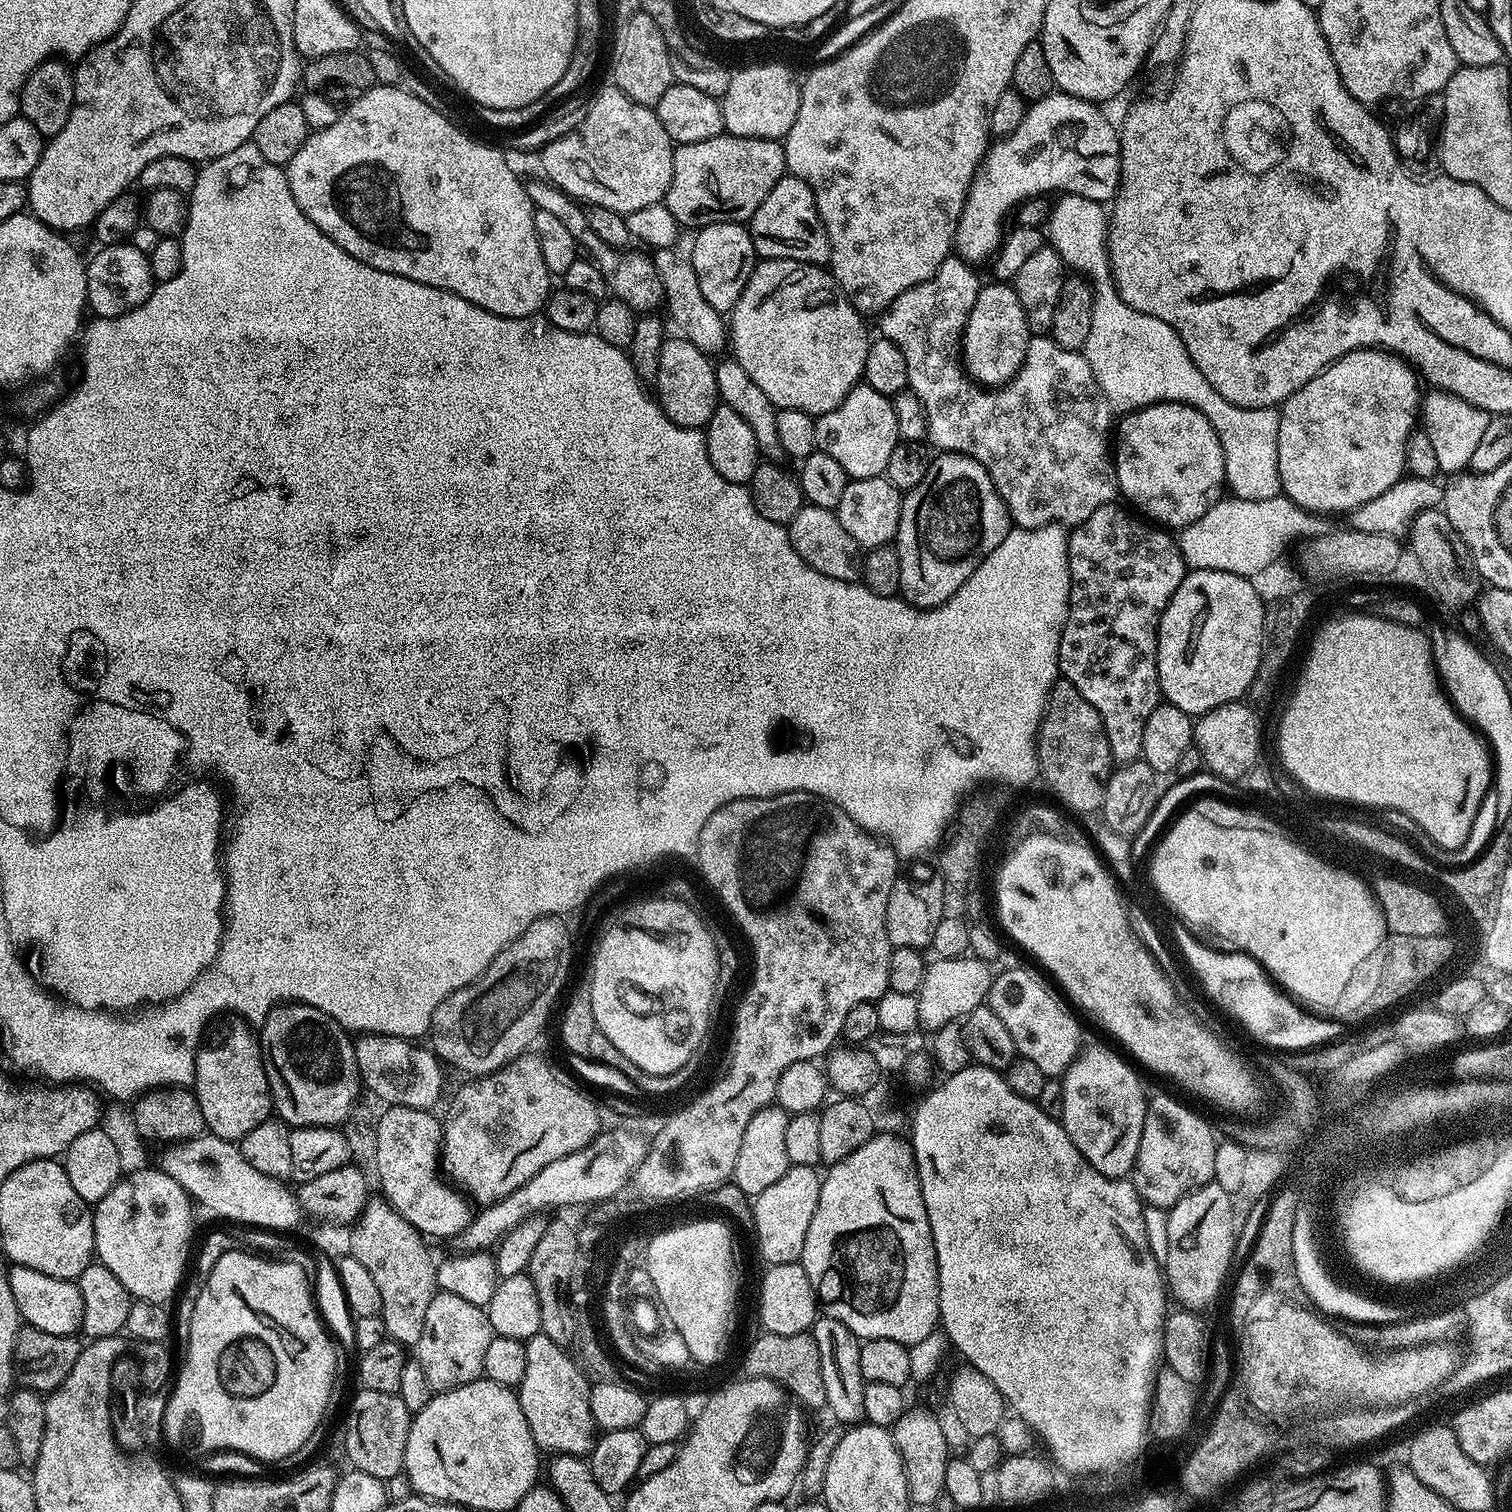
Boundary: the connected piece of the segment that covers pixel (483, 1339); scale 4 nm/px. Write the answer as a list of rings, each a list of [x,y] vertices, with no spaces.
[[[437,1291],[430,1307],[426,1309],[422,1338],[414,1346],[415,1359],[420,1361],[428,1385],[434,1390],[447,1390],[481,1379],[484,1375],[482,1358],[486,1358],[493,1335],[485,1309],[455,1294]]]

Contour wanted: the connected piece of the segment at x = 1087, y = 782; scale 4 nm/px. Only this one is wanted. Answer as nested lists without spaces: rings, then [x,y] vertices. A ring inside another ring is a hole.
[[[1063,678],[1057,679],[1048,692],[1048,703],[1044,706],[1040,729],[1036,732],[1036,763],[1039,779],[1041,781],[1044,779],[1048,783],[1049,790],[1061,800],[1059,803],[1065,809],[1068,807],[1072,812],[1096,813],[1103,809],[1108,777],[1114,771],[1114,761],[1110,742],[1106,738],[1104,720],[1098,714],[1098,710],[1094,710],[1094,706],[1090,706],[1090,702],[1086,702],[1086,698],[1078,694],[1076,687]]]

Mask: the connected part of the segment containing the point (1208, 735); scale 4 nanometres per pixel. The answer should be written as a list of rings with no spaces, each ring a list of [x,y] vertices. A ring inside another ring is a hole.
[[[1244,702],[1223,704],[1210,710],[1205,716],[1199,717],[1194,724],[1194,746],[1199,749],[1204,758],[1204,768],[1213,776],[1220,776],[1229,782],[1239,781],[1261,759],[1260,756],[1260,720],[1256,717],[1257,710]]]

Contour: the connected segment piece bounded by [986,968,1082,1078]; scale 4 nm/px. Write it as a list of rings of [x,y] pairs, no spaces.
[[[1024,968],[997,971],[986,1004],[994,1010],[994,1014],[998,1014],[998,1018],[1002,1018],[1006,1030],[1010,1030],[1010,1038],[1014,1038],[1017,1053],[1023,1059],[1035,1062],[1045,1076],[1063,1077],[1073,1060],[1080,1055],[1080,1024],[1072,1017],[1073,1009],[1063,1008],[1059,998],[1050,989],[1043,988],[1034,973]]]

